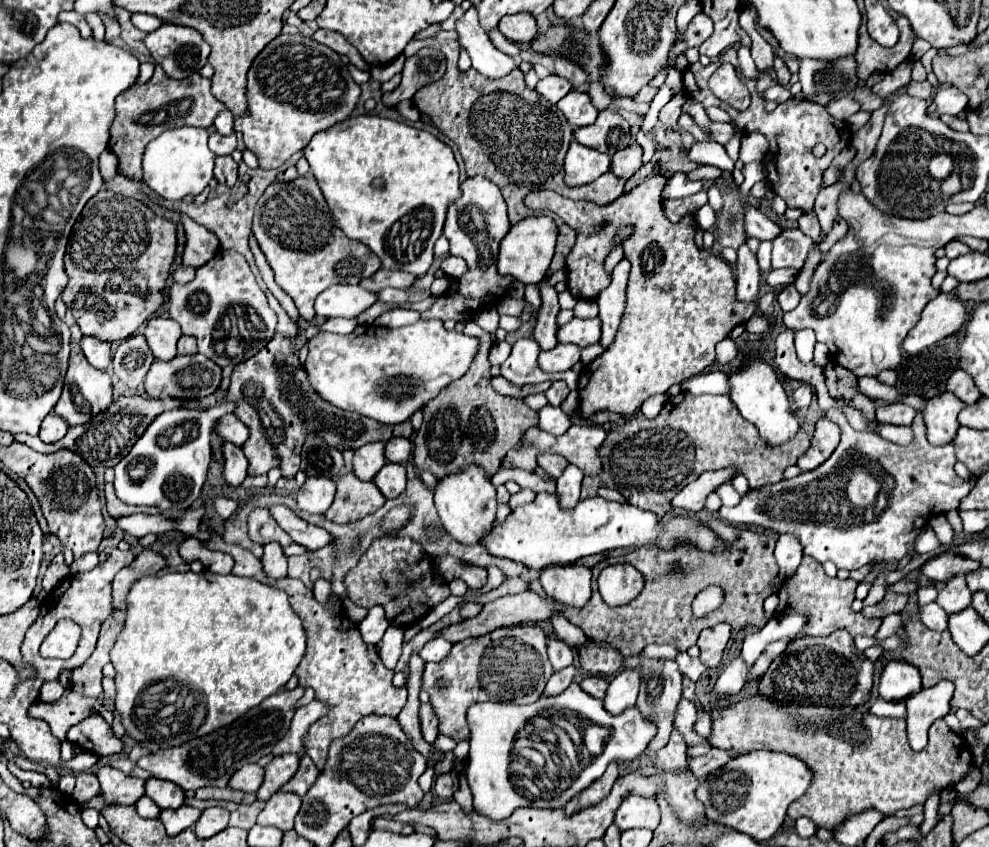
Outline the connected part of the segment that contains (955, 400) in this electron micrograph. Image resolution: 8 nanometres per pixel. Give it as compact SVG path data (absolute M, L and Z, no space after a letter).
M950 392L930 398L926 408L922 410L924 422L926 422L926 438L930 444L944 446L954 442L956 432L960 428L956 418L962 408L964 408L964 402Z

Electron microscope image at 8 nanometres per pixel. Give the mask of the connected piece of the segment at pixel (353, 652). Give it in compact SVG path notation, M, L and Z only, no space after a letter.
M226 544L224 552L228 552L236 560L232 574L256 578L274 588L282 588L288 594L288 602L290 602L292 610L302 620L302 626L306 632L306 654L296 668L296 676L300 678L300 686L314 688L316 698L330 704L328 714L324 718L320 718L318 722L314 722L314 726L310 726L310 730L304 738L304 746L306 746L306 754L312 758L312 762L318 766L318 770L324 770L330 744L338 738L348 736L350 730L358 724L358 720L366 714L376 712L376 714L390 714L396 718L406 704L406 688L404 686L396 688L392 684L394 672L382 664L382 660L374 648L370 648L368 644L362 642L358 628L344 614L344 610L340 610L340 608L332 610L328 606L322 606L320 602L314 600L312 590L308 590L296 578L286 576L286 578L276 580L276 578L266 576L260 560L254 558L254 554L250 554L244 548Z

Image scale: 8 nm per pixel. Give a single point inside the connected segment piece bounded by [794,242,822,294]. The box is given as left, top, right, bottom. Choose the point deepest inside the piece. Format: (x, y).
(802, 282)

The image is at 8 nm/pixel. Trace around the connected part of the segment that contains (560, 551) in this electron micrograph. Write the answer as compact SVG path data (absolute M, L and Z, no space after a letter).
M538 494L536 500L528 506L516 508L504 524L494 522L490 536L482 538L482 544L490 554L522 562L528 568L544 570L554 564L572 564L578 558L600 554L614 548L642 548L654 546L656 550L676 550L678 546L692 546L704 554L726 554L730 544L720 538L710 526L702 524L696 516L690 514L672 514L658 518L654 512L644 512L630 504L608 502L600 496L580 500L574 510L560 510L556 494Z

